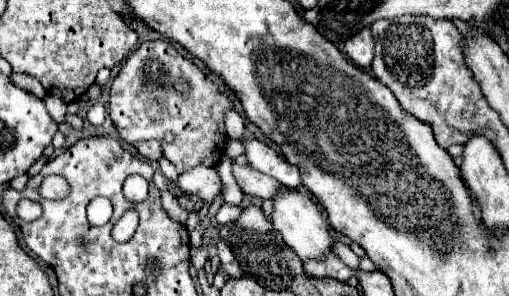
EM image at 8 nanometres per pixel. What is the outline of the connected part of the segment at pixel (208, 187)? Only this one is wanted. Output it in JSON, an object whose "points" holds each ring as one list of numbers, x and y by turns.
{"points":[[194,167,178,177,178,187,184,193,198,195,202,201,212,203,214,197,220,193,222,183,214,167]]}

